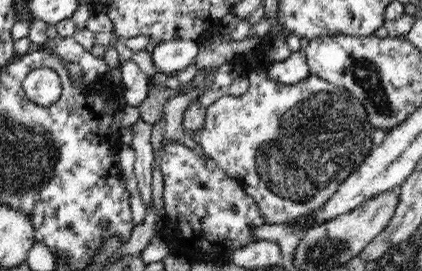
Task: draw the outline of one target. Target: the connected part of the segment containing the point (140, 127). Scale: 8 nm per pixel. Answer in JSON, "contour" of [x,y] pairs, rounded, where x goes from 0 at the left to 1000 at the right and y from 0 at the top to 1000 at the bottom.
{"contour":[[[334,439],[310,465],[318,506],[308,542],[320,554],[322,576],[318,653],[325,664],[325,694],[329,694],[334,738],[339,738],[346,764],[353,764],[358,745],[363,745],[358,646],[363,646],[370,561],[358,531],[360,465]]]}

